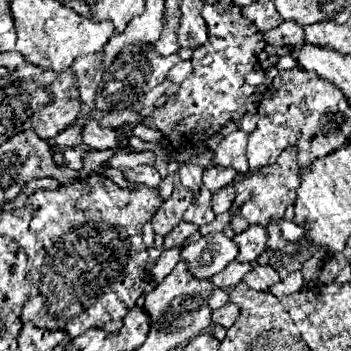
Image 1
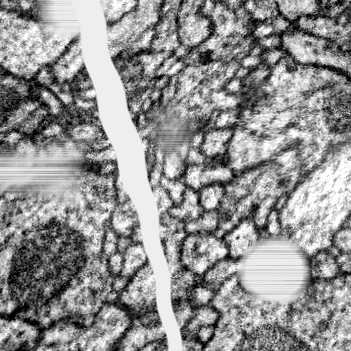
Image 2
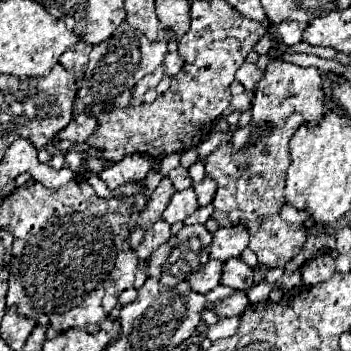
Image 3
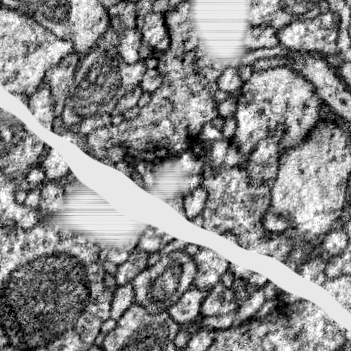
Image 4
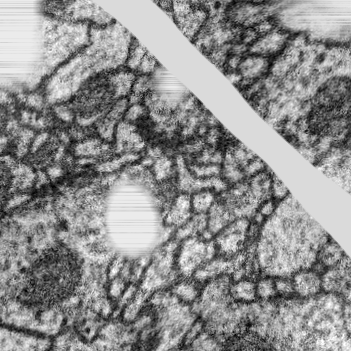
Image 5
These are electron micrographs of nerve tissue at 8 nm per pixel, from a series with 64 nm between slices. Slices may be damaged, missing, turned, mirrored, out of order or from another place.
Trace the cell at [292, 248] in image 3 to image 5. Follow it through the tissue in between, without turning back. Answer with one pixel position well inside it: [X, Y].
[244, 201]

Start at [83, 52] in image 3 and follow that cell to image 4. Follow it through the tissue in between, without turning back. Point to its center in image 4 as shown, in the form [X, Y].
[60, 80]

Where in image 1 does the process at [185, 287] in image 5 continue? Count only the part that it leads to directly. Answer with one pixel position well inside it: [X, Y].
[218, 298]

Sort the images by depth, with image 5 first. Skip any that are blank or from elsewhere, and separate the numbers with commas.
5, 2, 1, 4, 3

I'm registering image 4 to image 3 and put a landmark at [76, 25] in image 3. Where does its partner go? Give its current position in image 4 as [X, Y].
[63, 36]

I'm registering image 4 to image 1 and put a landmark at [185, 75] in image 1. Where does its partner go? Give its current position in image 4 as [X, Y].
[152, 86]

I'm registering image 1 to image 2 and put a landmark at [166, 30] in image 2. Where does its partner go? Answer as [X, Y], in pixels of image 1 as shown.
[168, 35]

